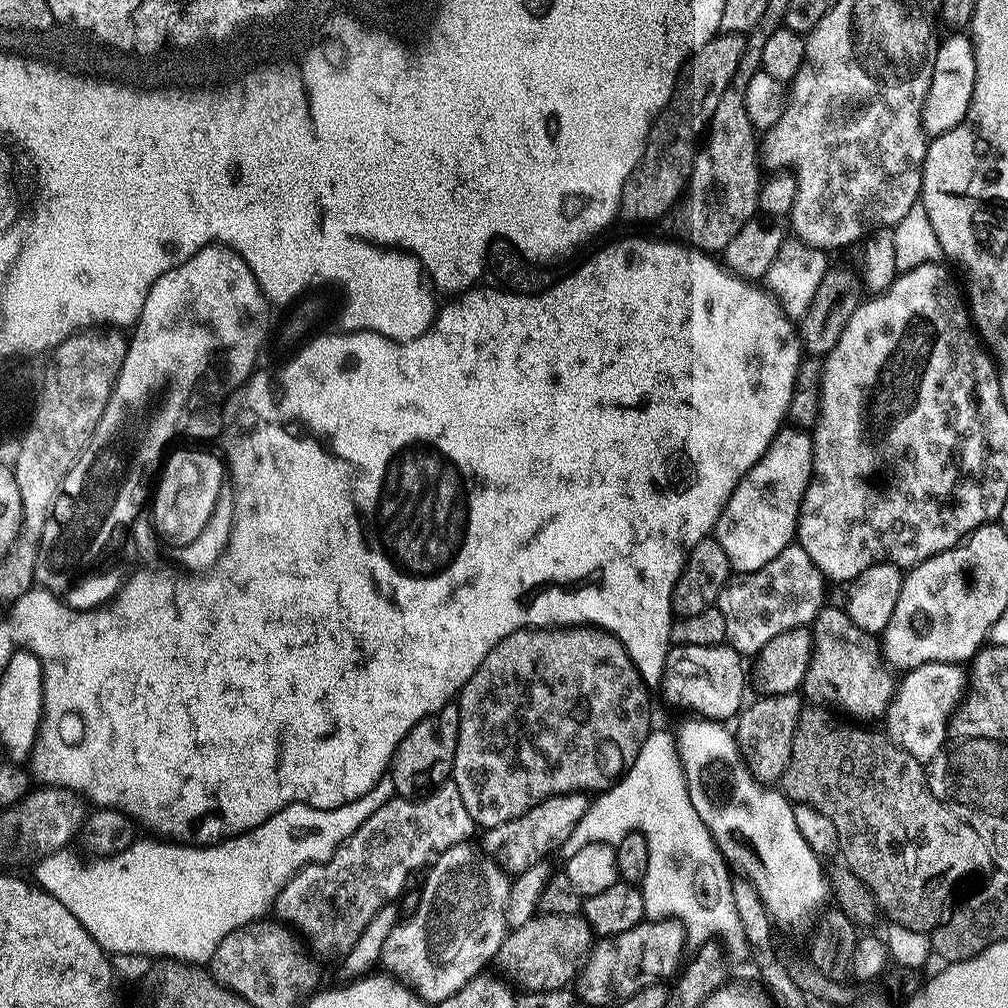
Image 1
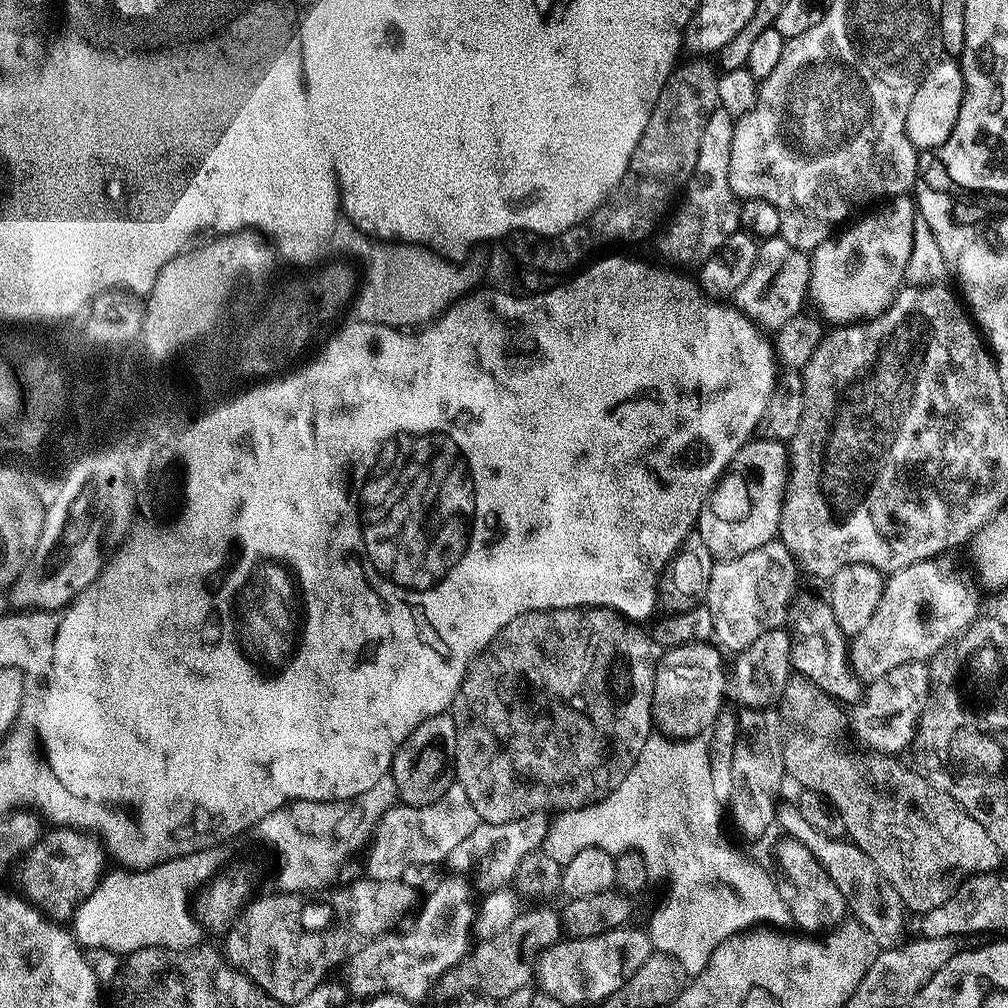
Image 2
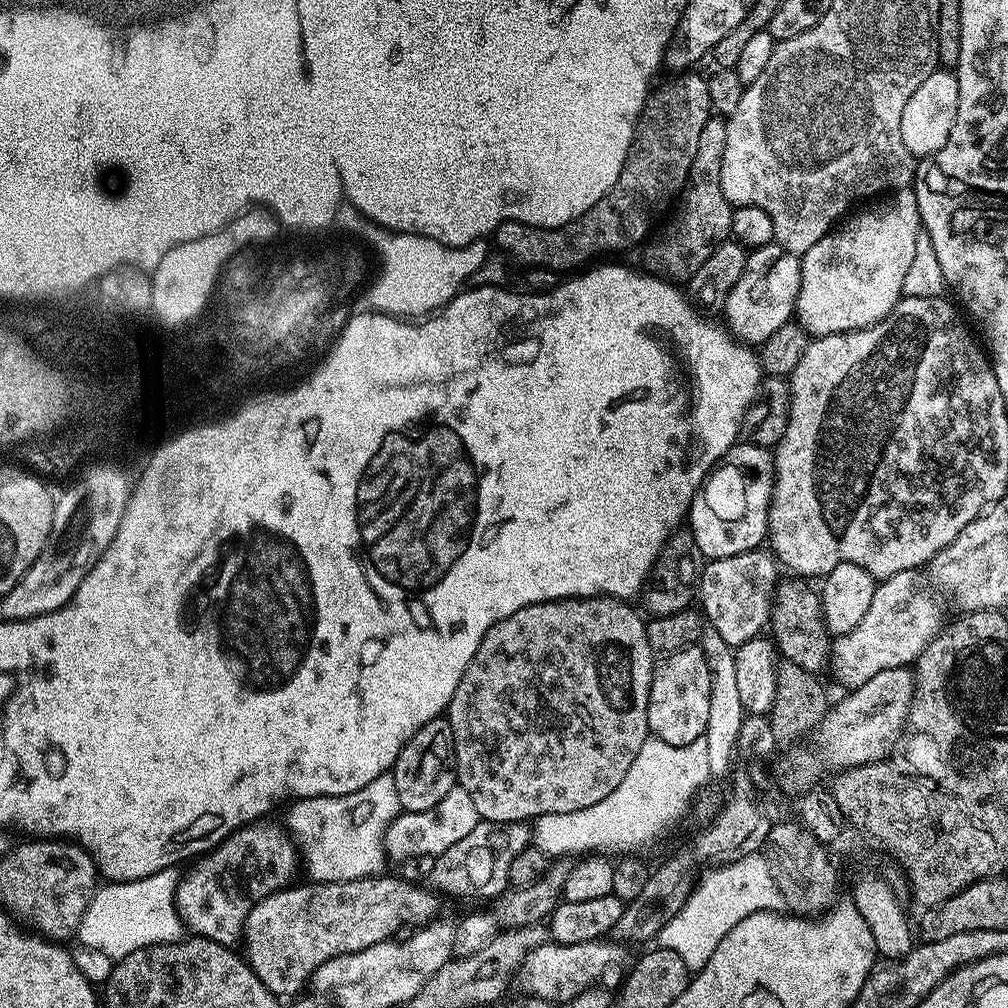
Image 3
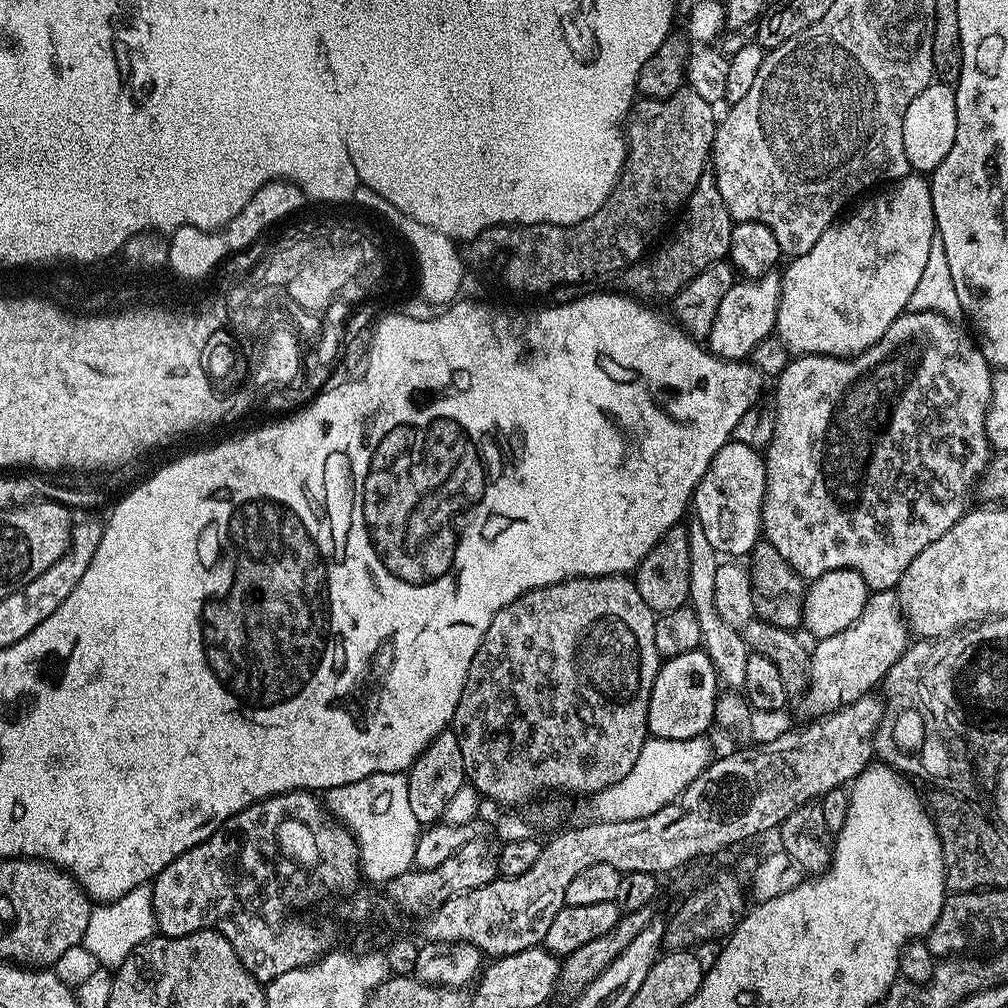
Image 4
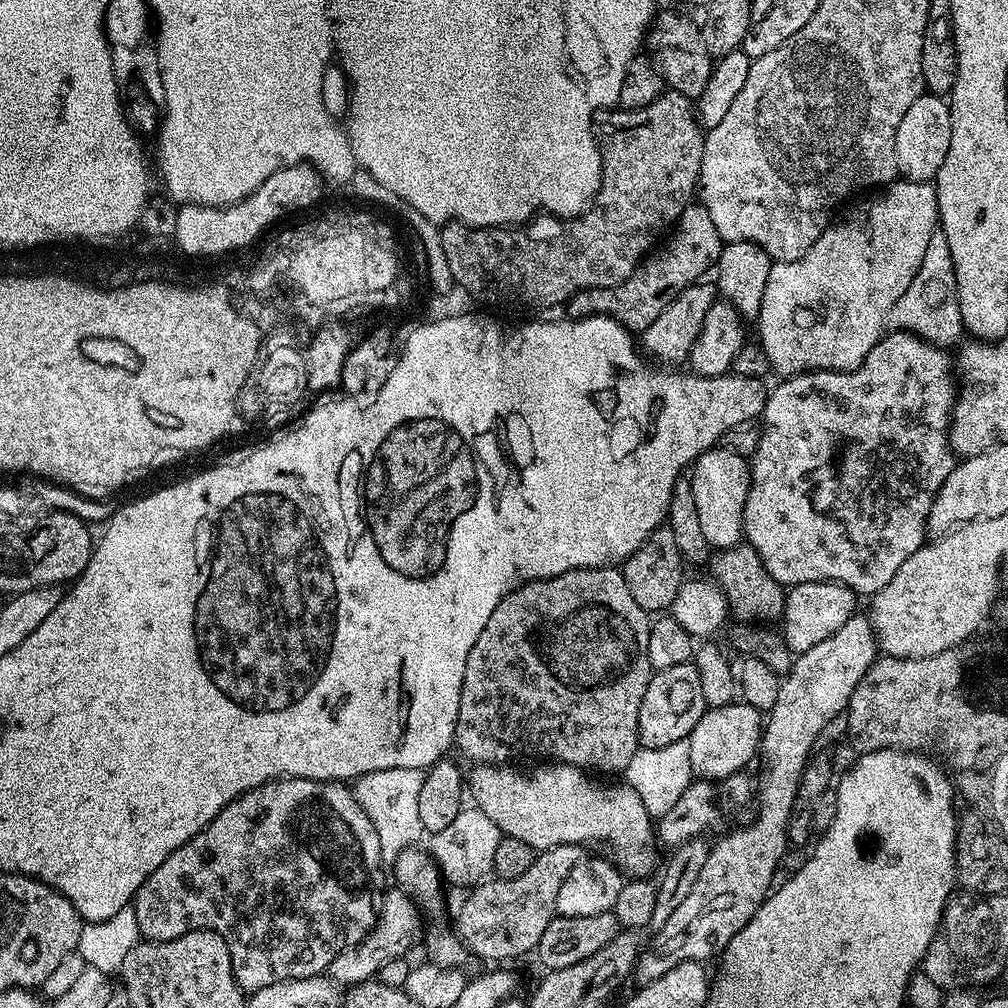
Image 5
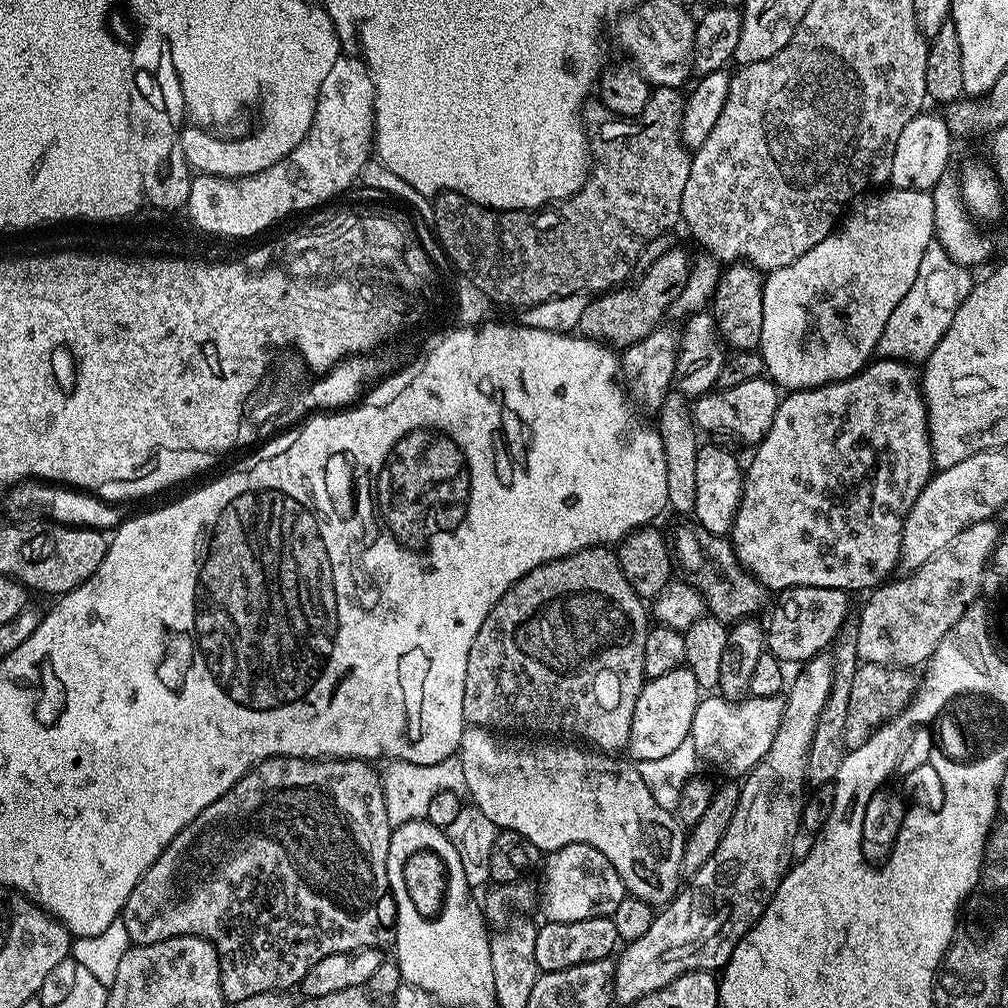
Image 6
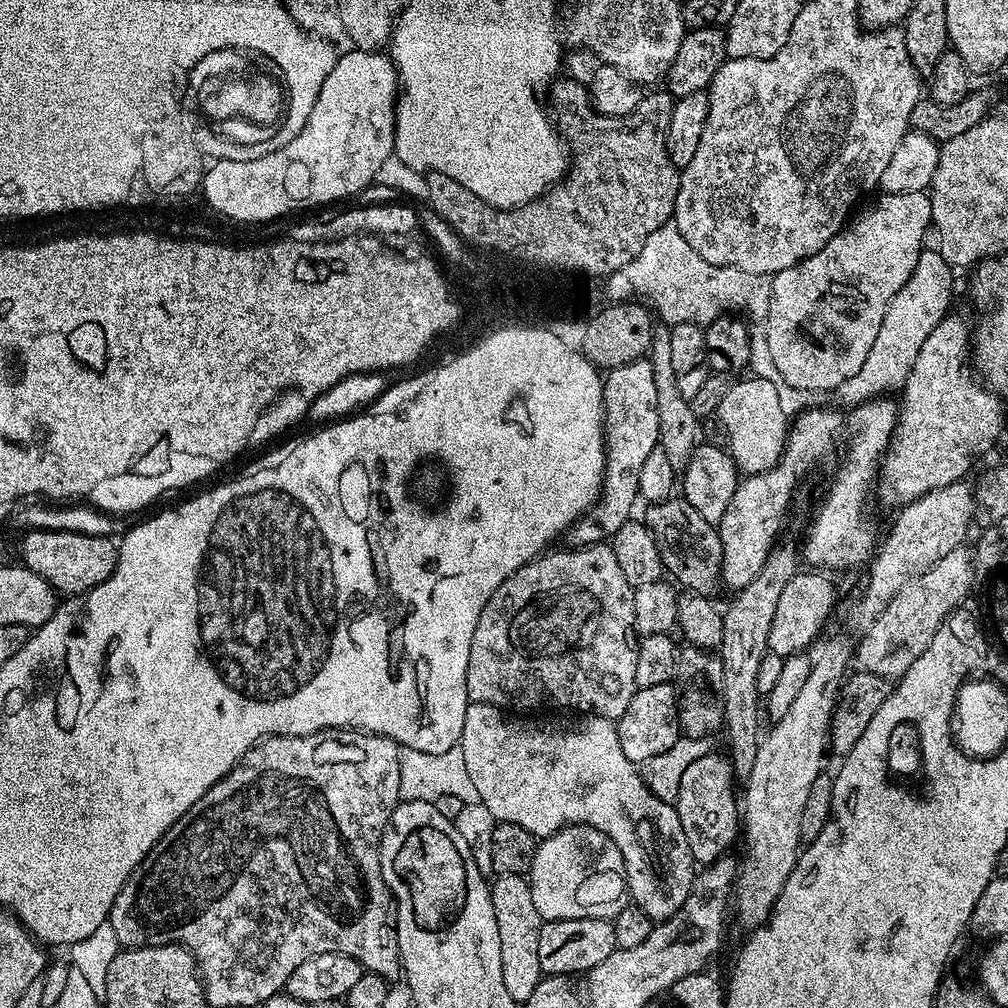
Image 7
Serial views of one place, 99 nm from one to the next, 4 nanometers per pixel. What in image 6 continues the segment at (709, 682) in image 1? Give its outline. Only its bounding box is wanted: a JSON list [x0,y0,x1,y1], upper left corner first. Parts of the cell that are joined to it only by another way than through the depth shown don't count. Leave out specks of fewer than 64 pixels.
[627,666,702,762]

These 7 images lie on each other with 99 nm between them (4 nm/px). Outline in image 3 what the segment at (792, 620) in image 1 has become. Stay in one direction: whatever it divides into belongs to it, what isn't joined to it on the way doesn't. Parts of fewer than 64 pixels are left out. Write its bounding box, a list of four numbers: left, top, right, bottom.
[698,550,778,650]

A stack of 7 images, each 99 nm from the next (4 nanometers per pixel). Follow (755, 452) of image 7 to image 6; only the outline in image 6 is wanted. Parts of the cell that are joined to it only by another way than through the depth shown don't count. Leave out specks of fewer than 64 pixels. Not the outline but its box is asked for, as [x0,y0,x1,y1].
[690,378,781,446]

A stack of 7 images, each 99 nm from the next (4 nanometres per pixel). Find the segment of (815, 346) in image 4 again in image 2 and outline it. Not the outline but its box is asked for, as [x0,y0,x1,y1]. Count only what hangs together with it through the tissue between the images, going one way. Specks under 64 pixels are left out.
[808,194,918,326]

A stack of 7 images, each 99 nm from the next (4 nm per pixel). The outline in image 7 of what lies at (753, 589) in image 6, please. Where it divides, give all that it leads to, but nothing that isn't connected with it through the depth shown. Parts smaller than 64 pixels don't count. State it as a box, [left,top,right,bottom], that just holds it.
[642,499,722,597]

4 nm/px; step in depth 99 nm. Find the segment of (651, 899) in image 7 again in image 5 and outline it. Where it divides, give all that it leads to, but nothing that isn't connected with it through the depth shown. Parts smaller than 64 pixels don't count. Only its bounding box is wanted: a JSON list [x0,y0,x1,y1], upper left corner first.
[466,764,657,878]

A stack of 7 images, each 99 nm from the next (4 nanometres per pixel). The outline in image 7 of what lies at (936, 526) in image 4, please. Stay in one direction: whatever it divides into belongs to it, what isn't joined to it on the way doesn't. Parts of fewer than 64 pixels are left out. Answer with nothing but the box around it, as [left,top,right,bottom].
[718,398,898,590]

